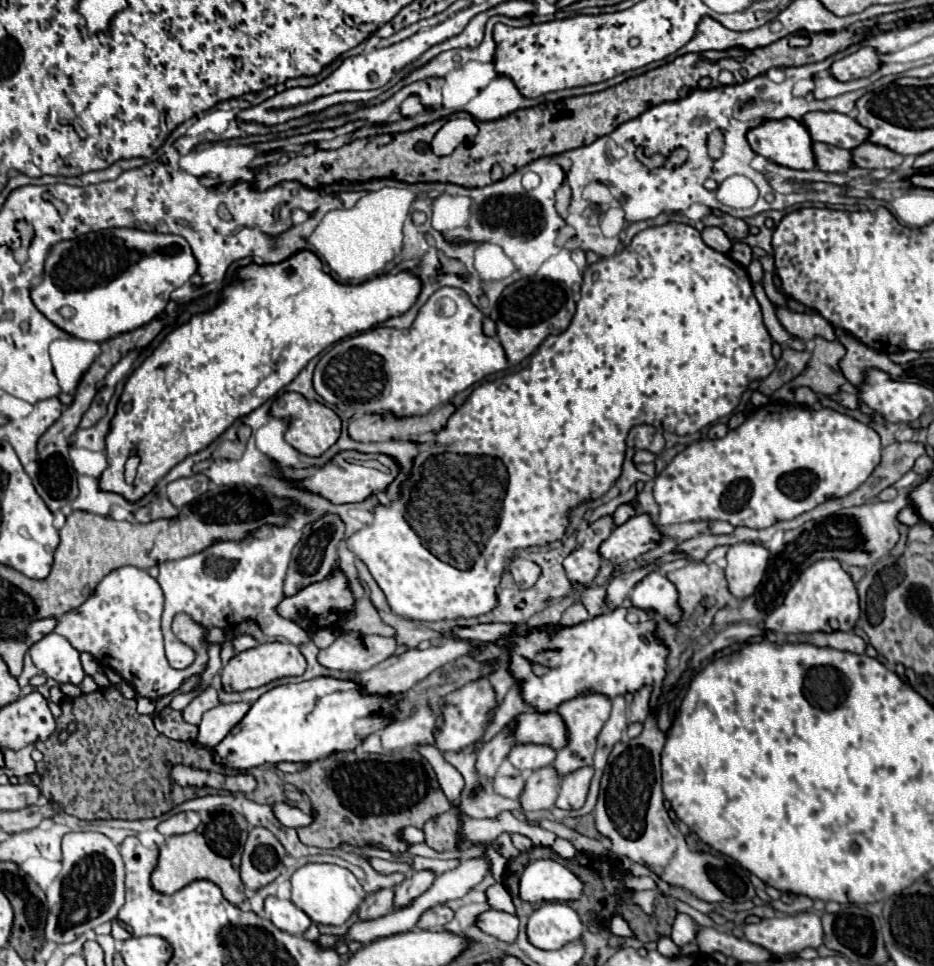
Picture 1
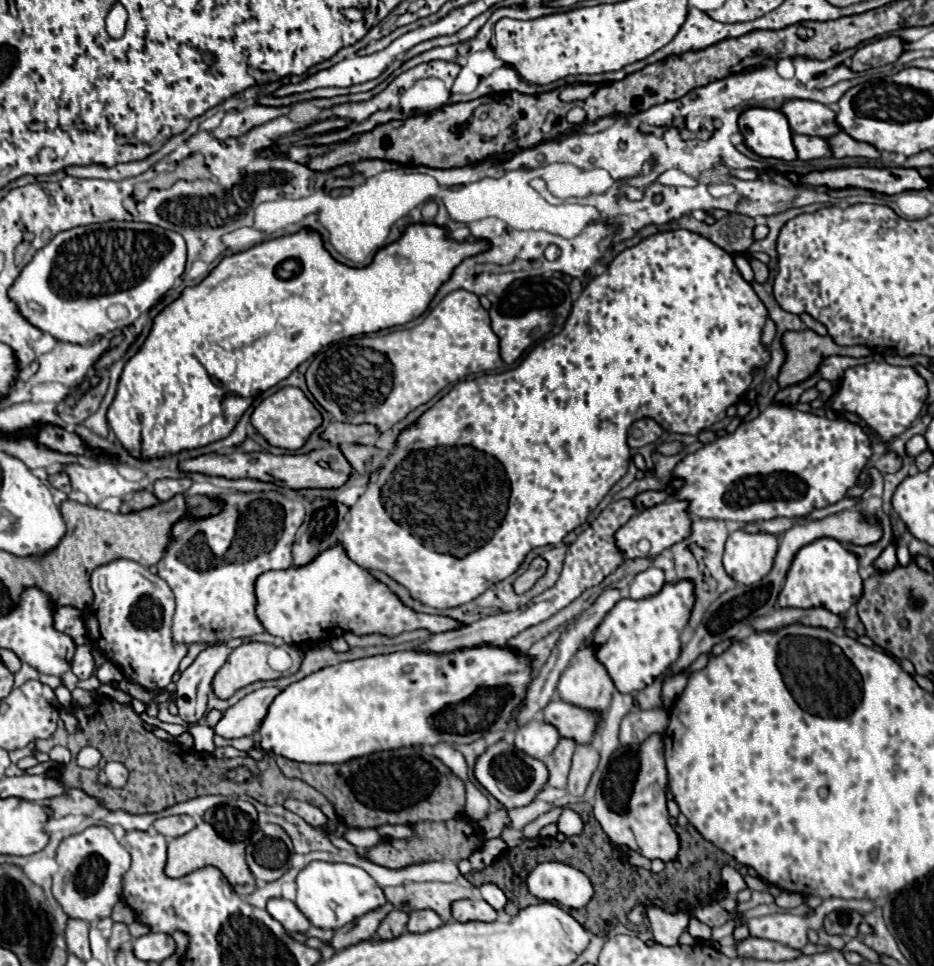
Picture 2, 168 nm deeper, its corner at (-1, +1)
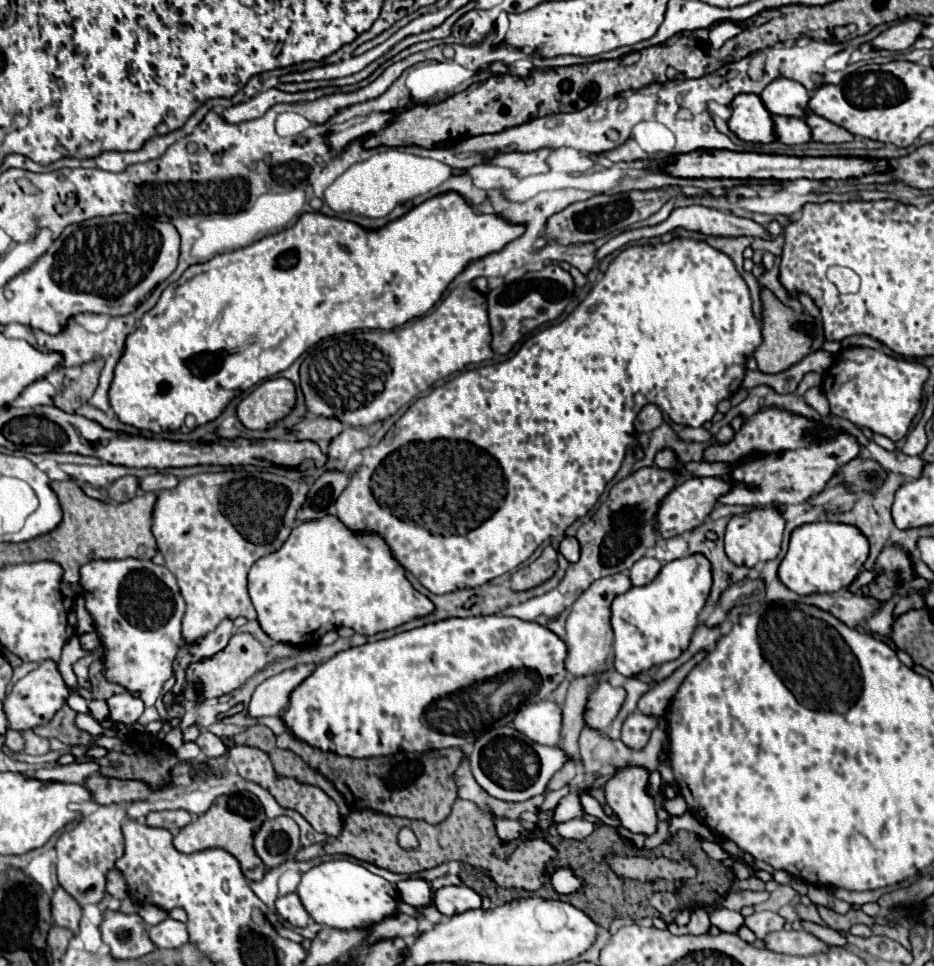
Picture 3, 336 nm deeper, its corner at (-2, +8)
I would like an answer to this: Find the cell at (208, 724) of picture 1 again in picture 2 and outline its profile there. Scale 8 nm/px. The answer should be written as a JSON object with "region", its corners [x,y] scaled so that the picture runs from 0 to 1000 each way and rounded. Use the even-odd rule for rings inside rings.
{"region":[[[281,711],[263,719],[259,726],[240,736],[240,742],[229,753],[229,759],[242,765],[272,761],[278,755],[278,748],[285,742],[287,732],[298,717],[300,717],[298,711]]]}

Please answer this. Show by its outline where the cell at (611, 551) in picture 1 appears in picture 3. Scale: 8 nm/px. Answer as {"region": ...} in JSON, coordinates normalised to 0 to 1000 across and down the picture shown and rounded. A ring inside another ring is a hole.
{"region":[[[736,495],[725,501],[725,505],[721,505],[721,509],[712,513],[712,518],[708,518],[708,526],[703,528],[703,551],[708,553],[708,557],[723,557],[751,545],[753,538],[761,532],[768,516],[781,509],[781,505],[783,501],[770,495]]]}

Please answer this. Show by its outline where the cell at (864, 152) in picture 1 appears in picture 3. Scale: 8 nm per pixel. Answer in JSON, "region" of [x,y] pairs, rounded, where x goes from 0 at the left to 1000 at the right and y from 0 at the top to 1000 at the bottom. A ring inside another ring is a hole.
{"region":[[[864,114],[864,124],[862,124],[868,135],[870,135],[870,145],[881,147],[881,149],[900,149],[900,147],[913,147],[915,141],[911,137],[907,137],[905,133],[870,118]]]}

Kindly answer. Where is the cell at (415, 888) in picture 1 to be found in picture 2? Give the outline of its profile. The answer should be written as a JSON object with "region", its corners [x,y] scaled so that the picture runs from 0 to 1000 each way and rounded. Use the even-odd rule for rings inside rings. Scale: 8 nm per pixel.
{"region":[[[420,943],[420,947],[415,947],[407,960],[405,960],[405,972],[424,972],[433,966],[433,955],[437,951],[437,945],[435,943]]]}

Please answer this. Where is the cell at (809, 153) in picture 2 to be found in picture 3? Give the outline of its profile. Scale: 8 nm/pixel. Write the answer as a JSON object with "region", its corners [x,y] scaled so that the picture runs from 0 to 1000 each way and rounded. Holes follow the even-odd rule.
{"region":[[[828,120],[828,126],[830,126],[830,137],[832,137],[834,147],[838,147],[843,151],[868,147],[868,133],[864,130],[862,124],[843,122],[843,120]]]}

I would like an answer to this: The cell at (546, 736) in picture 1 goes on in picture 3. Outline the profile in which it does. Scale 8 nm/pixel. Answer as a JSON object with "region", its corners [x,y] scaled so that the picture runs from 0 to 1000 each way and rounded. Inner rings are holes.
{"region":[[[650,706],[639,708],[639,712],[635,712],[635,716],[631,716],[626,749],[635,756],[646,758],[661,741],[667,725],[669,725],[667,712],[656,712]]]}

